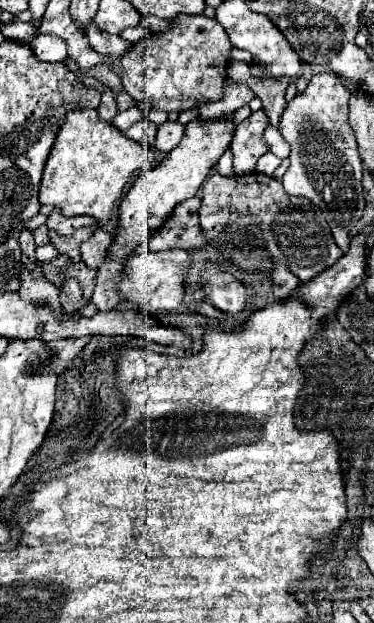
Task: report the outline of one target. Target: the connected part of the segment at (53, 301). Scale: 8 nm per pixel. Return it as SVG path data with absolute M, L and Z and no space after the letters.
M40 264L36 266L34 272L28 272L26 268L22 270L22 286L20 286L18 292L20 292L24 298L36 300L36 302L44 302L44 304L48 302L56 312L62 310L62 308L60 308L60 302L58 302L60 290L44 278Z

